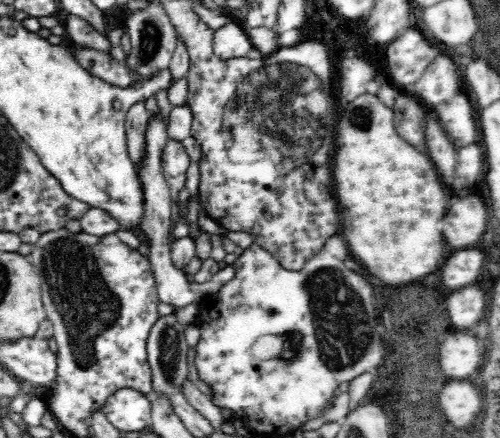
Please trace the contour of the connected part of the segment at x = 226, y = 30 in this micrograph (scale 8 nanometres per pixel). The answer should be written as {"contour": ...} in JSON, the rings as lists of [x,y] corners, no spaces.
{"contour":[[[235,19],[214,30],[212,45],[214,54],[223,60],[248,57],[253,47],[244,27]]]}

